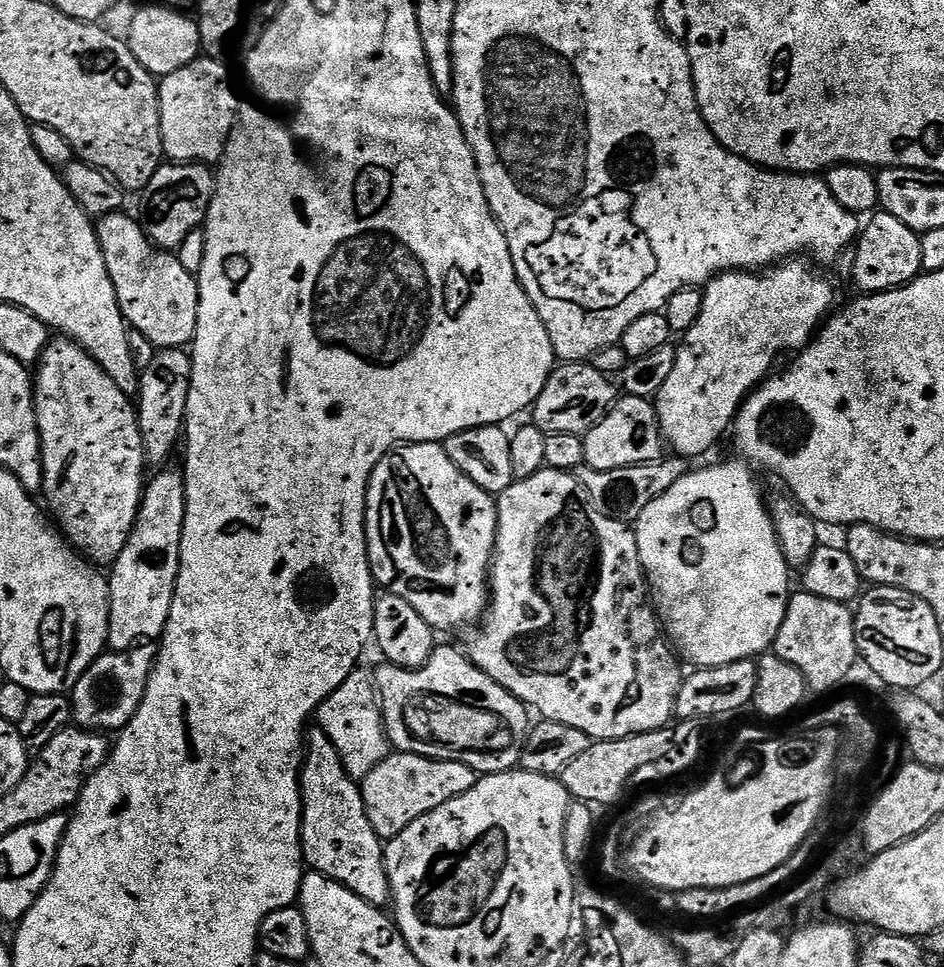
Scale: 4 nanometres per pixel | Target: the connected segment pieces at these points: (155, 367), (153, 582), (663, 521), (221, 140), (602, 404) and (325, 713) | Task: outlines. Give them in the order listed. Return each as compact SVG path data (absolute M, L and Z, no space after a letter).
M162 348L154 354L154 362L150 362L150 366L146 366L140 373L140 391L138 393L138 403L136 404L136 417L138 418L138 426L142 434L142 442L144 443L144 454L149 465L160 464L156 466L164 466L169 463L168 455L176 448L176 443L181 443L182 433L184 432L184 415L186 414L186 402L190 394L190 386L192 385L192 357L183 348Z
M168 466L157 472L160 473L144 485L132 533L107 577L107 647L114 652L127 652L145 638L163 636L170 618L170 606L180 573L182 526L186 522L186 486L183 471L176 469L175 472L172 466Z
M728 460L725 464L712 464L709 468L697 467L687 472L670 490L663 492L642 514L634 521L634 531L638 542L638 554L644 567L644 575L650 589L650 600L654 605L657 617L662 621L663 631L667 639L674 645L675 651L685 661L686 659L696 668L717 668L726 666L730 662L739 660L751 660L767 653L776 643L776 635L786 618L786 610L790 599L788 592L788 575L790 569L786 558L782 558L782 550L778 546L778 538L774 530L774 522L768 513L768 505L765 497L760 497L760 488L752 477L752 472L740 460Z
M197 58L159 81L162 146L169 161L216 166L224 157L226 142L240 110L240 100L228 77L228 66L211 58Z
M564 362L553 367L542 394L530 409L531 423L546 434L583 436L611 410L618 399L618 388L592 365L592 362Z
M363 670L351 672L326 698L318 709L318 724L323 728L325 736L334 742L338 754L342 758L342 766L348 775L357 782L363 782L366 774L374 770L390 754L388 731L384 728L384 713L378 703L378 692L373 681Z

